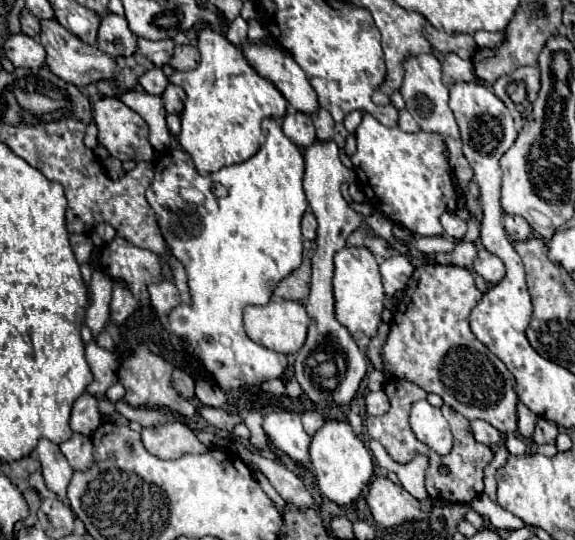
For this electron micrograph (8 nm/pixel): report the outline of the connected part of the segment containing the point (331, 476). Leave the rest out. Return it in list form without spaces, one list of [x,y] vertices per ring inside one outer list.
[[[326,421],[322,429],[312,437],[310,461],[320,491],[340,507],[350,505],[360,497],[362,487],[368,485],[374,471],[372,455],[368,453],[364,443],[354,435],[352,427],[342,421]]]

